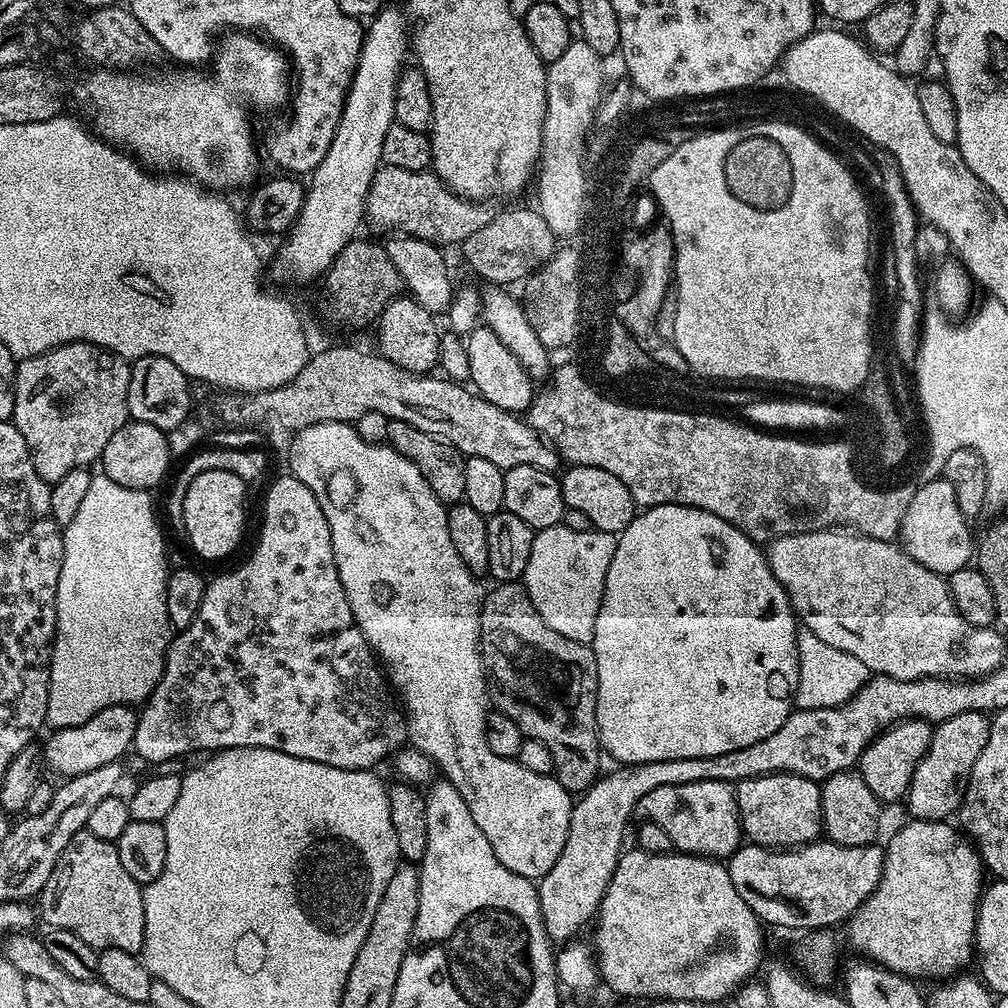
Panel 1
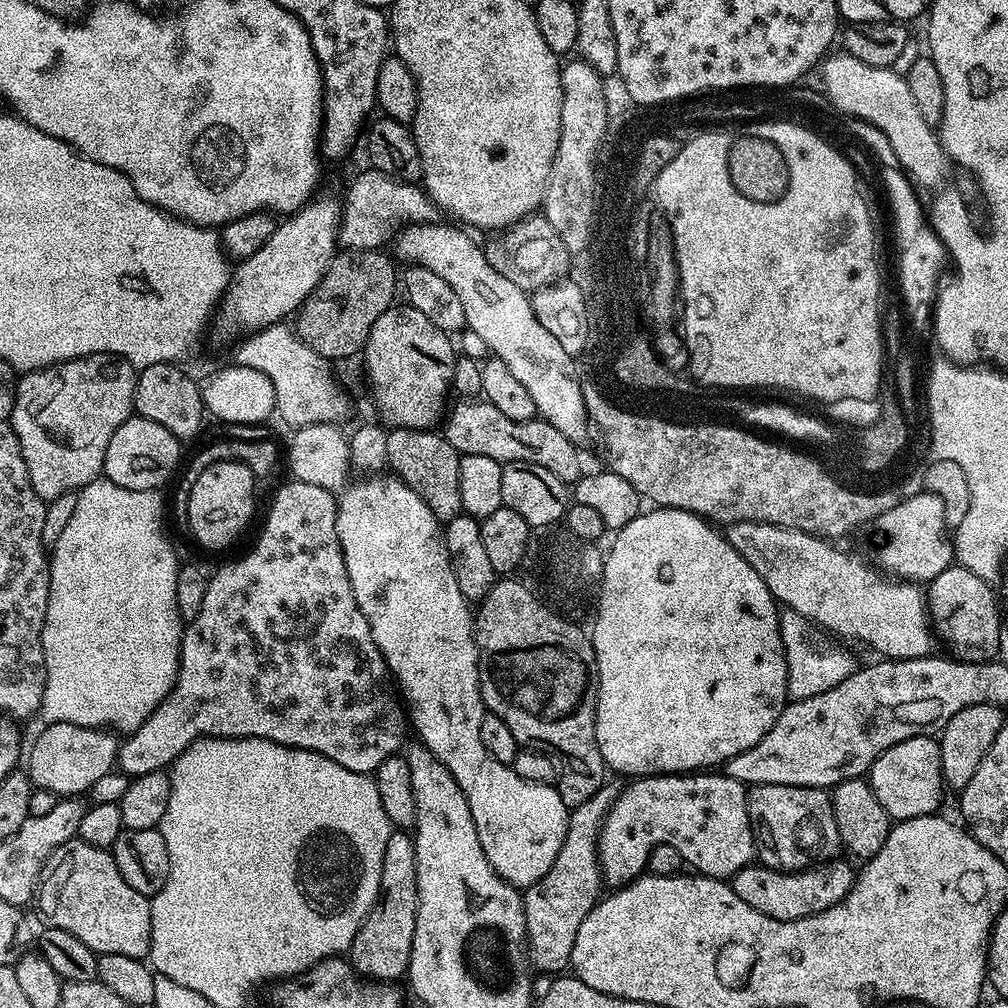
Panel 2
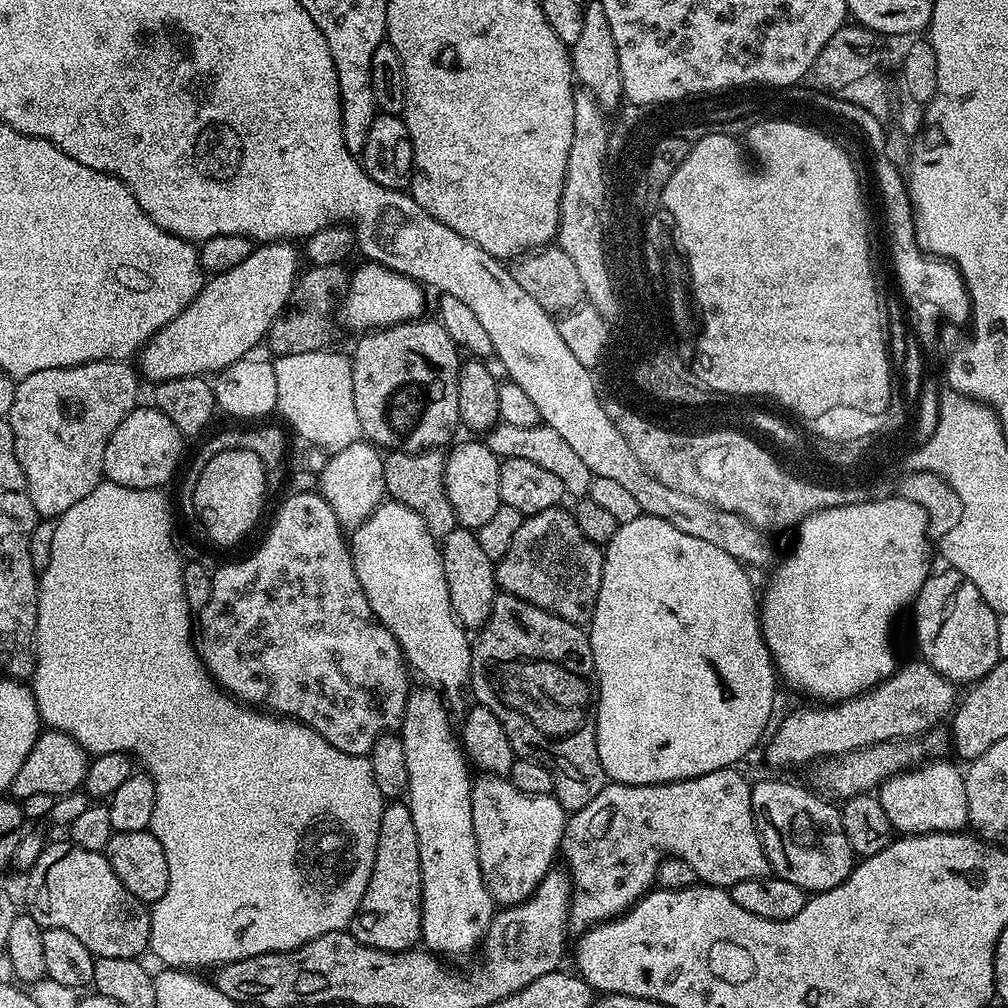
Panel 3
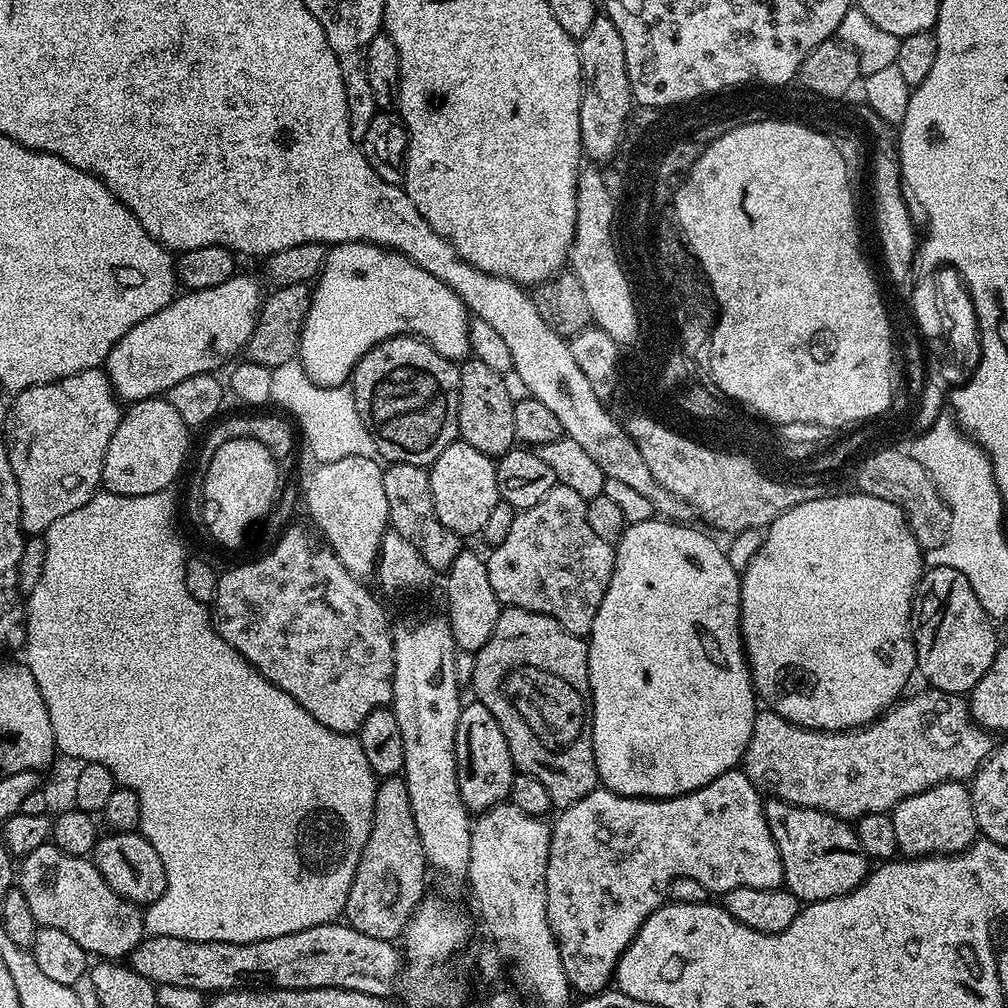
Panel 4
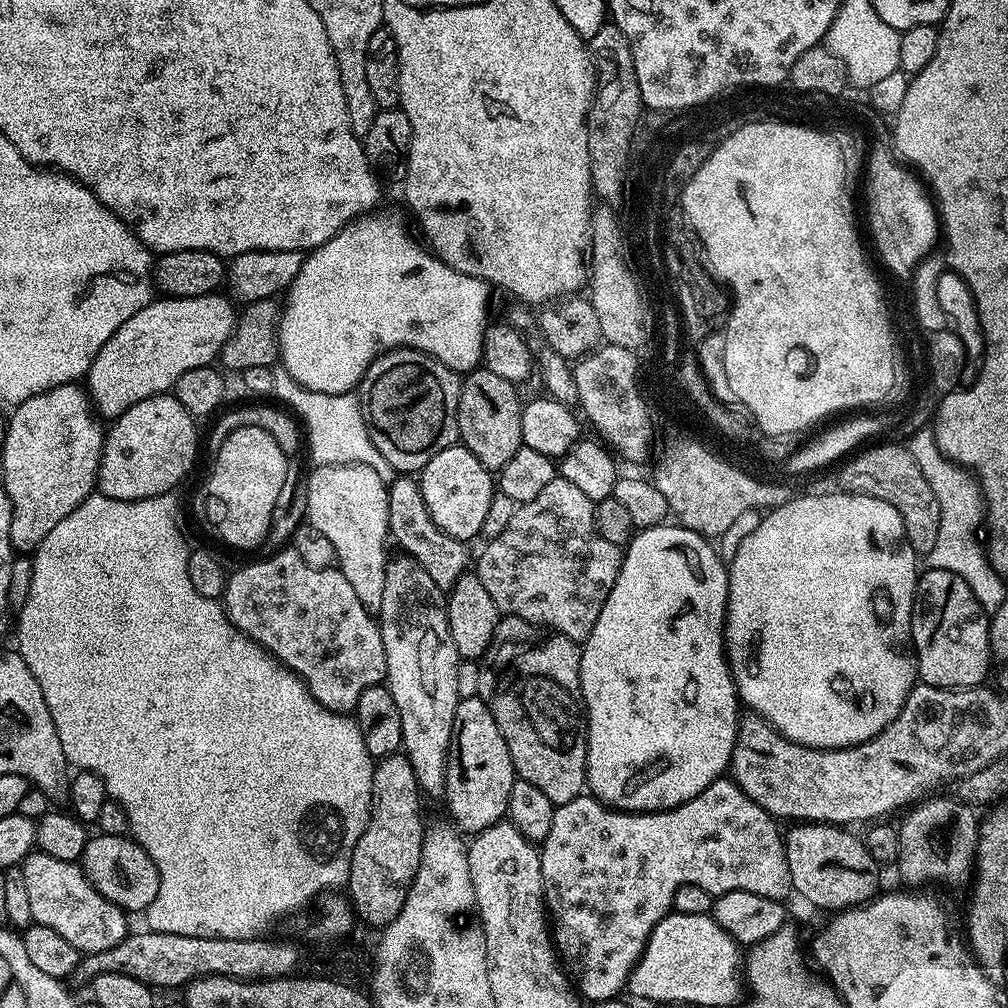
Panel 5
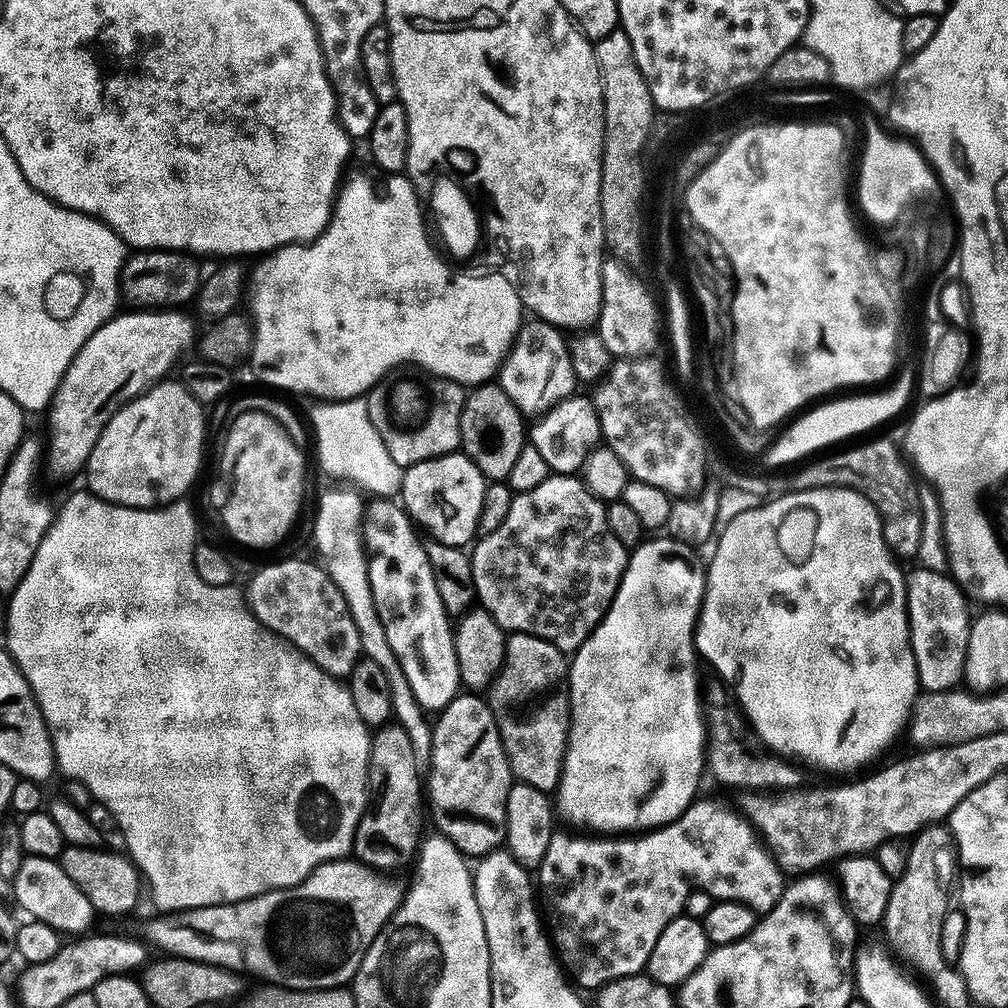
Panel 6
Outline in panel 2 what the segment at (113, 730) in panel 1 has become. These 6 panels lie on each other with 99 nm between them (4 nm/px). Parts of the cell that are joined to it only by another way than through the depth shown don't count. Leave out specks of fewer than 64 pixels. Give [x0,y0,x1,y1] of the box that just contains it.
[26,722,121,798]

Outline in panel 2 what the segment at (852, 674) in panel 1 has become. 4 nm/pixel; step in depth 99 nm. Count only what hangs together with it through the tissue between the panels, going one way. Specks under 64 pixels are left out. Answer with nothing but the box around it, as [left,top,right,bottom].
[779,608,858,701]

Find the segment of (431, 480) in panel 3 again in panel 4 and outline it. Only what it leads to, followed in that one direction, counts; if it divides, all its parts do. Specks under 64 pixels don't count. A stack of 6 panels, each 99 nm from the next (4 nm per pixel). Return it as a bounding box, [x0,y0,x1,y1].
[384,463,462,573]

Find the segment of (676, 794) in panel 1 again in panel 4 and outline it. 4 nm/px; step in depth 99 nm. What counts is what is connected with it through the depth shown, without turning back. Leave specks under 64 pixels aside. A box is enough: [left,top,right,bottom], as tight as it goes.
[546,770,784,998]

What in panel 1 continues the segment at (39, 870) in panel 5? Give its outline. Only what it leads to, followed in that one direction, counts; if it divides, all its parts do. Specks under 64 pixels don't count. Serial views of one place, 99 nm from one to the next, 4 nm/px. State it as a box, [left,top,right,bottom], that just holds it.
[38,830,144,954]

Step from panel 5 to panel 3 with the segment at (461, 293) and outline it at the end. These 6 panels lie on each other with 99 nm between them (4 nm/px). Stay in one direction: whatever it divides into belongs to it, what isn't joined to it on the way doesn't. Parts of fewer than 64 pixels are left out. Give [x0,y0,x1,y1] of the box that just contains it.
[342,262,425,334]

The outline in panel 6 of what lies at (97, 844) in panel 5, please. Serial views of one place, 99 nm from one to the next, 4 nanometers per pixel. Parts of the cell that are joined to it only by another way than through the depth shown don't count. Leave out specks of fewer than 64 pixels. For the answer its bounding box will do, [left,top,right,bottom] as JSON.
[58,845,142,916]

